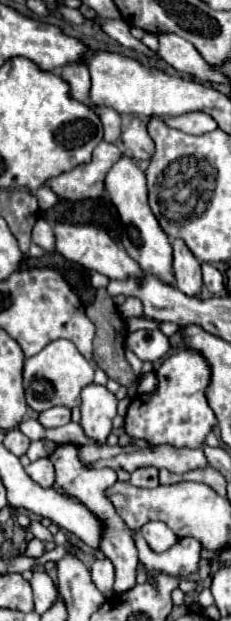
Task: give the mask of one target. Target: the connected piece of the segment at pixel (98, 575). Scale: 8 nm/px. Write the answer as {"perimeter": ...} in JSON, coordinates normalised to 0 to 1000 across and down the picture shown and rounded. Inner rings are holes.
{"perimeter":[[[424,899],[398,908],[398,934],[424,944],[424,950],[450,953],[450,960],[476,957],[476,950],[494,944],[494,911],[485,911],[476,899]]]}

